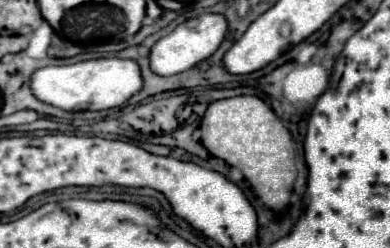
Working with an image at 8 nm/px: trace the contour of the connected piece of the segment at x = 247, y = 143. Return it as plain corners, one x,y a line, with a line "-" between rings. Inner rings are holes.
241,95
213,101
201,121
201,143
213,157
223,159
231,167
237,167
251,183
255,195
273,213
281,215
287,211
293,183
297,179
297,169
293,163
293,143
281,119
263,99

